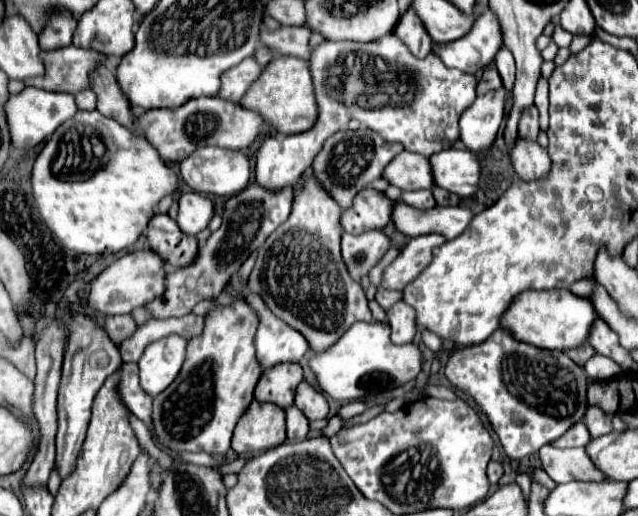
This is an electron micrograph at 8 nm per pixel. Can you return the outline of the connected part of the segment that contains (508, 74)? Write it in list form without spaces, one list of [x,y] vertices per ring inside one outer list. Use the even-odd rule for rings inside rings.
[[[502,47],[502,51],[498,51],[496,55],[496,67],[498,67],[498,73],[502,77],[502,85],[504,85],[504,91],[506,91],[506,99],[510,97],[510,91],[512,91],[512,85],[514,85],[514,57],[510,55],[510,49]]]

